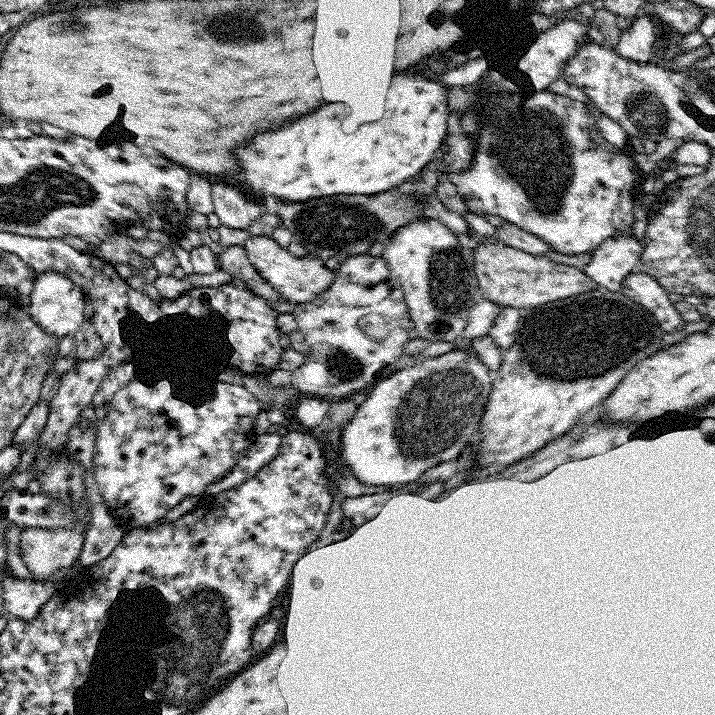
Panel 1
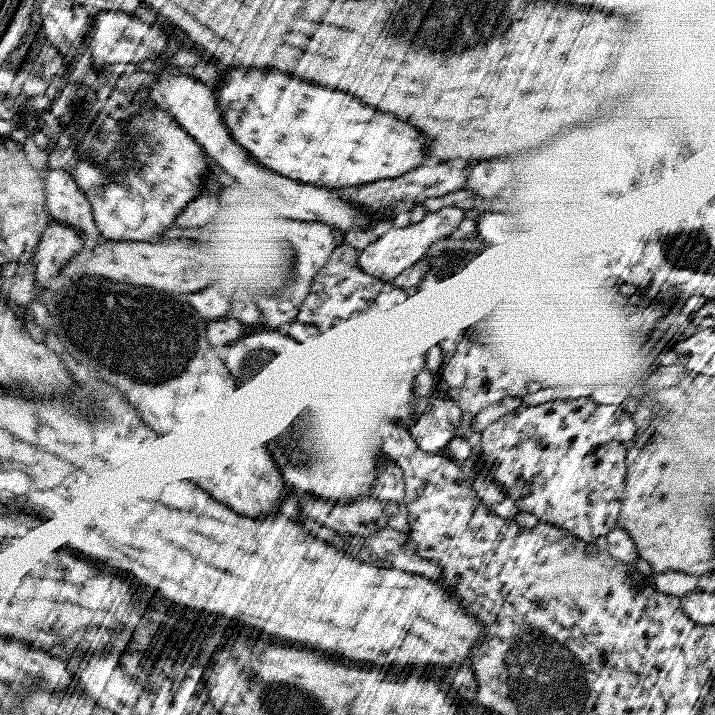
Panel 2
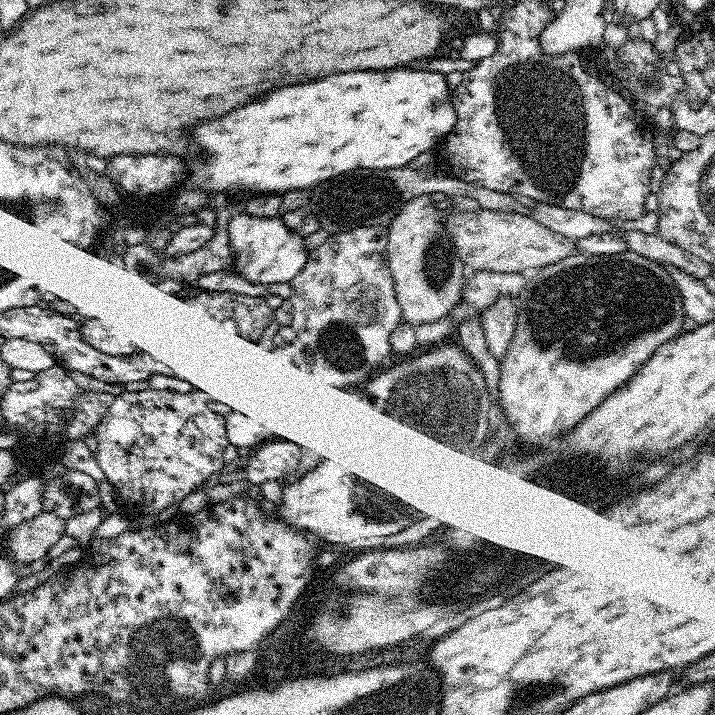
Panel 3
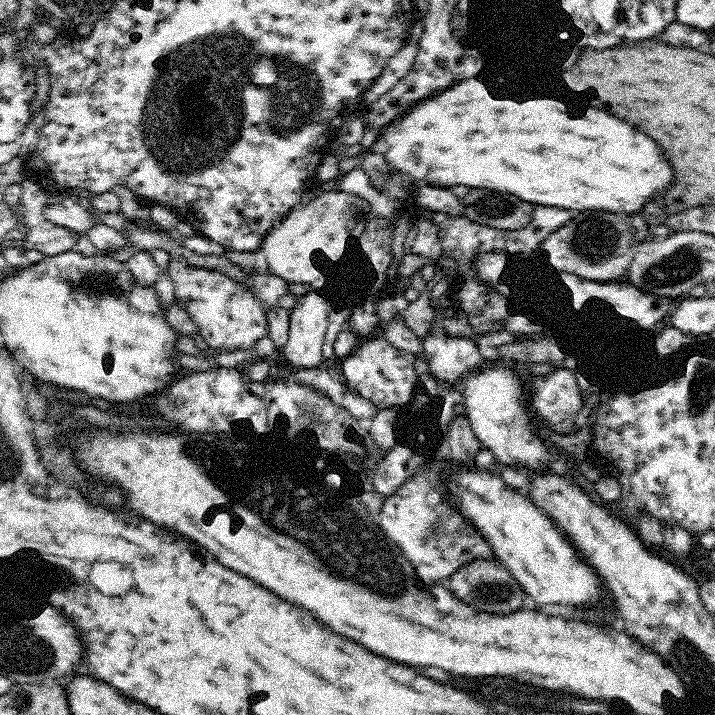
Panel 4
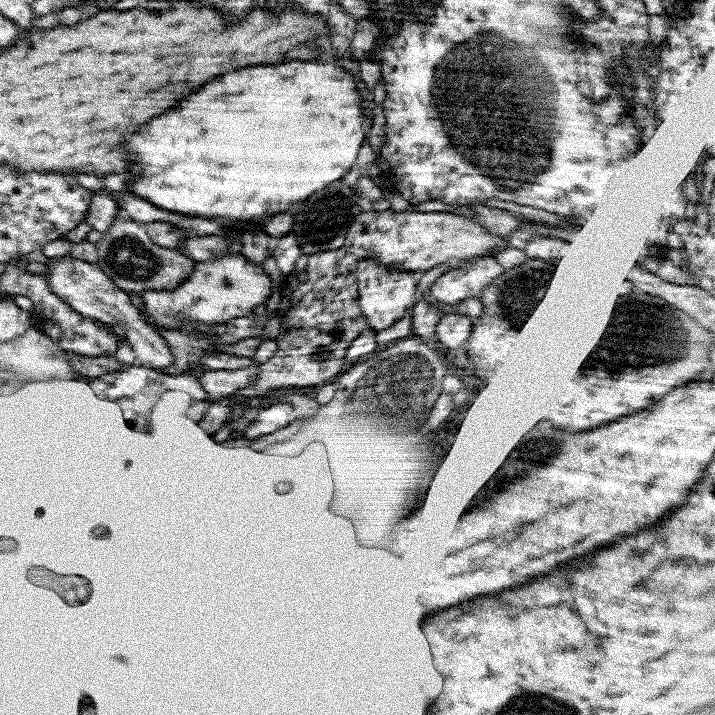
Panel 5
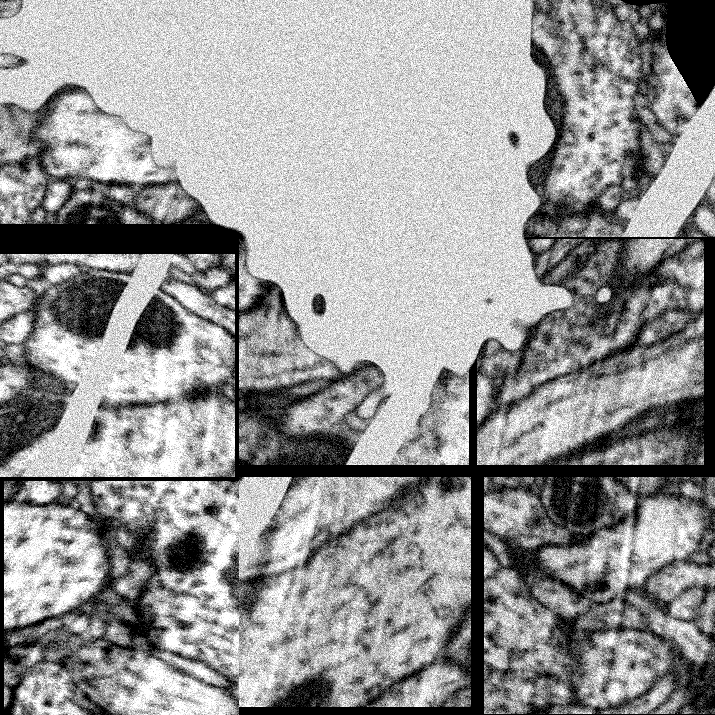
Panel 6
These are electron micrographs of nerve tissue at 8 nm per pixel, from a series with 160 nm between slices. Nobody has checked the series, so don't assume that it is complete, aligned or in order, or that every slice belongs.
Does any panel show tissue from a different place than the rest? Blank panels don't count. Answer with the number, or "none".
none

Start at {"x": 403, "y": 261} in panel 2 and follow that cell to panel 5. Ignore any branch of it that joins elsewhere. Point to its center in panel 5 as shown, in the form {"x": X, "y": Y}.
{"x": 230, "y": 288}

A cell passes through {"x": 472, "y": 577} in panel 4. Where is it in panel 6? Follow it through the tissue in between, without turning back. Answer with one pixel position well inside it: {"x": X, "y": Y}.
{"x": 670, "y": 323}

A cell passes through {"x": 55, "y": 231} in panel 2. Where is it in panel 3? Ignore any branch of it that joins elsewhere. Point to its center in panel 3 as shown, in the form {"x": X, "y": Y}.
{"x": 701, "y": 303}

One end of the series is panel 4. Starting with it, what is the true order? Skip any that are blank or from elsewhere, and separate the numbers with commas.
4, 6, 5, 3, 1, 2

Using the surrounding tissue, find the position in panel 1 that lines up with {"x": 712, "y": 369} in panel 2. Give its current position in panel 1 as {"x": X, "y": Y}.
{"x": 53, "y": 331}

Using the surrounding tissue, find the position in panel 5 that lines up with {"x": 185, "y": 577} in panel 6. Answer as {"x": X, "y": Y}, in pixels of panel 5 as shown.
{"x": 398, "y": 109}

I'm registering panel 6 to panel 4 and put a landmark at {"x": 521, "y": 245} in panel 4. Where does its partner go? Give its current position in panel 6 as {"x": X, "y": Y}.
{"x": 632, "y": 502}

